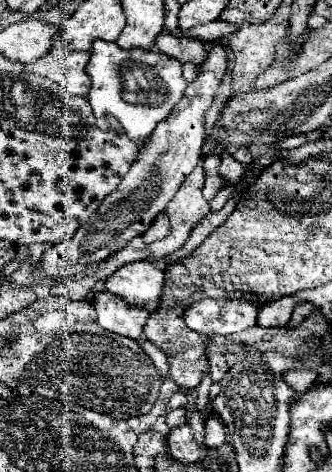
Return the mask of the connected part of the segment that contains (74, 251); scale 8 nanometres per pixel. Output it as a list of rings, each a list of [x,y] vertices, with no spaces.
[[[212,41],[210,51],[202,65],[198,67],[196,79],[188,85],[182,101],[172,109],[166,121],[160,121],[154,133],[146,139],[146,145],[138,151],[138,159],[118,185],[114,193],[110,193],[102,207],[94,211],[94,217],[86,225],[82,225],[74,237],[52,245],[44,251],[40,261],[40,271],[50,277],[74,277],[82,273],[86,267],[96,265],[110,257],[112,253],[124,249],[130,239],[142,235],[150,223],[156,219],[160,211],[166,209],[174,193],[180,189],[182,181],[192,173],[202,155],[202,143],[206,137],[204,115],[212,105],[212,99],[226,75],[228,65],[228,49],[220,41]]]

